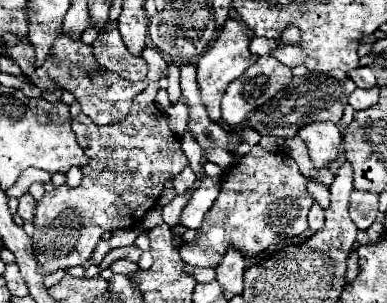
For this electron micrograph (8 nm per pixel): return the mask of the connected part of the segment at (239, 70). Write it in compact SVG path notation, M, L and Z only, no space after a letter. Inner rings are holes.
M230 18L230 20L226 20L224 30L218 32L218 38L212 42L212 46L206 48L206 52L198 60L196 68L198 68L198 86L202 92L202 104L206 106L208 116L214 122L220 120L220 100L222 100L226 86L232 80L240 78L246 72L246 68L258 60L258 56L248 50L248 44L250 44L250 32L246 30L246 26L240 20Z

